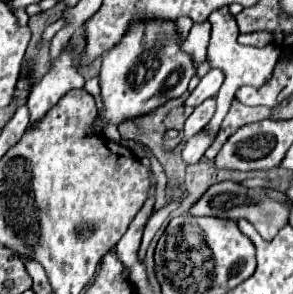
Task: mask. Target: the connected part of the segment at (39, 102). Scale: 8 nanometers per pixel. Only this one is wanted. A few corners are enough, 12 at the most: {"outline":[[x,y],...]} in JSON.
{"outline":[[70,49],[28,97],[30,121],[64,93],[84,87]]}

